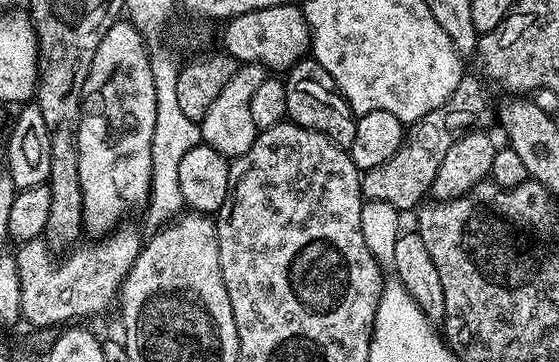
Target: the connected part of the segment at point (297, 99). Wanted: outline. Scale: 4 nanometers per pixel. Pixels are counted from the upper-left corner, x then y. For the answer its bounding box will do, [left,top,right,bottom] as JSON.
[284,57,357,149]

